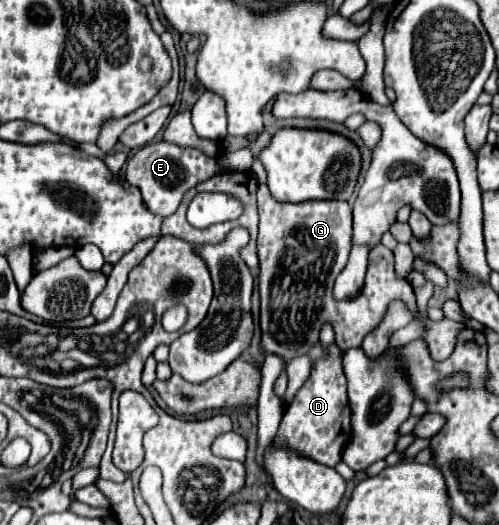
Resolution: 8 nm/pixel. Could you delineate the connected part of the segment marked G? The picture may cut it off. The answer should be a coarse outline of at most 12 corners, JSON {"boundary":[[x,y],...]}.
{"boundary":[[258,178],[260,348],[286,366],[330,324],[358,348],[412,286],[382,244],[366,296],[334,300],[352,248],[340,200],[278,204]]}

